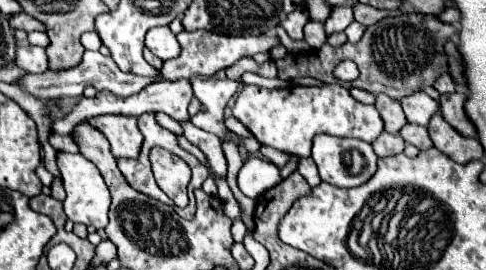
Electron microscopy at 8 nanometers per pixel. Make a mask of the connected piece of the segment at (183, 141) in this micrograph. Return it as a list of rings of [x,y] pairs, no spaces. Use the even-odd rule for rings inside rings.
[[[176,136],[176,137],[179,145],[183,149],[195,155],[195,157],[197,157],[199,161],[201,161],[201,163],[205,163],[205,165],[209,165],[209,163],[207,163],[207,157],[205,157],[203,153],[201,153],[201,150],[197,146],[190,143],[184,136]]]

